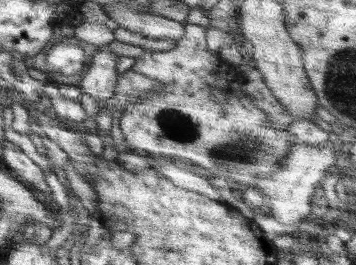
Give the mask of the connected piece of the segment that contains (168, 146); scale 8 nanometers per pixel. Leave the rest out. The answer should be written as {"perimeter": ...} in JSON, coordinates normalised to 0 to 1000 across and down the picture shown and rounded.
{"perimeter":[[[525,91],[514,102],[517,128],[508,155],[497,162],[492,181],[483,181],[475,192],[441,196],[438,189],[413,189],[402,196],[396,215],[379,219],[379,242],[371,249],[368,264],[374,272],[390,272],[396,287],[407,287],[407,294],[419,294],[419,302],[435,302],[449,317],[449,332],[438,332],[427,347],[416,347],[404,370],[396,370],[379,392],[365,392],[354,415],[343,426],[334,453],[334,483],[340,498],[351,498],[351,536],[362,536],[362,543],[374,543],[374,551],[385,551],[390,558],[390,536],[396,536],[396,558],[402,558],[402,574],[413,574],[413,558],[419,558],[419,581],[435,581],[430,574],[430,498],[435,498],[435,513],[441,513],[441,528],[447,528],[447,574],[441,581],[469,581],[469,600],[480,592],[480,581],[492,589],[492,596],[531,596],[542,619],[559,619],[559,626],[570,626],[570,634],[581,634],[596,664],[596,657],[615,657],[615,664],[626,664],[635,675],[654,679],[663,687],[674,687],[677,694],[697,694],[705,706],[719,706],[719,672],[733,664],[736,657],[758,657],[758,649],[778,649],[792,630],[792,604],[801,596],[801,585],[809,577],[809,566],[817,562],[817,547],[829,543],[829,521],[812,506],[803,491],[778,491],[778,483],[767,483],[764,468],[753,457],[753,430],[739,423],[728,404],[713,396],[711,374],[702,362],[691,358],[685,340],[677,340],[677,309],[666,302],[666,294],[677,294],[674,287],[660,287],[654,302],[643,302],[638,287],[621,287],[615,272],[598,272],[604,257],[598,257],[598,234],[610,226],[615,242],[621,242],[621,219],[612,204],[601,204],[587,192],[579,174],[581,121],[579,106],[565,98],[548,98],[548,91]]]}

